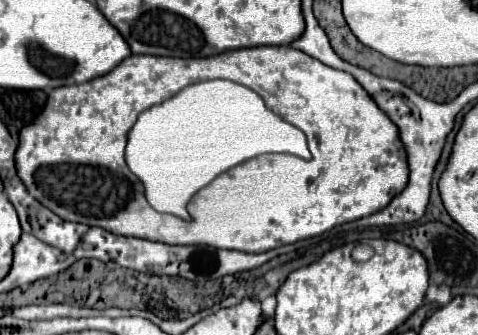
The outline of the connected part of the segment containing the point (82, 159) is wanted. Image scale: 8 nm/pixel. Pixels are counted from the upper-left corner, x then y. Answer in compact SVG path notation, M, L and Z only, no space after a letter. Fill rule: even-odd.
M290 45L238 49L210 59L130 55L122 61L122 65L114 67L114 71L102 75L100 79L50 91L48 103L42 109L40 117L22 129L16 159L18 173L22 175L22 181L26 181L30 193L66 221L96 225L110 233L144 237L150 241L154 241L154 235L158 235L158 223L186 223L182 225L182 245L208 245L234 251L238 251L238 247L244 247L246 253L258 253L258 243L262 243L264 239L270 239L270 243L262 243L264 247L276 249L300 239L322 235L336 225L378 213L398 193L406 189L410 175L408 155L400 141L398 127L390 121L386 113L380 111L380 107L376 107L374 99L366 95L366 89L352 75L332 69ZM210 79L228 79L254 89L264 99L268 109L304 131L304 135L308 137L312 159L304 161L300 157L276 155L248 159L246 163L232 167L228 173L218 175L214 183L198 191L198 195L194 195L188 205L190 221L182 221L174 215L162 215L150 207L144 195L142 181L126 165L124 151L128 143L128 133L142 111L170 99L188 85Z

